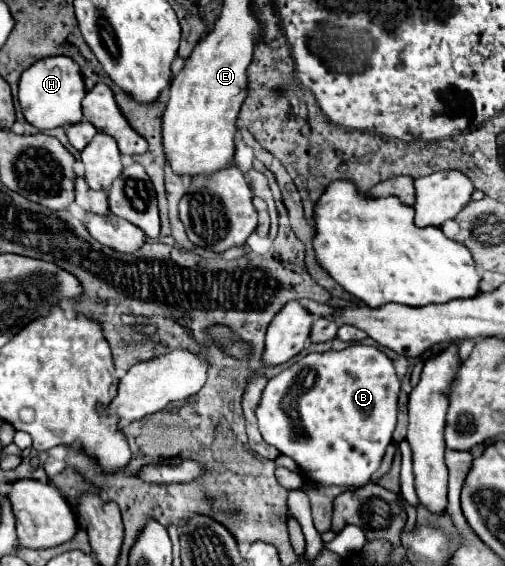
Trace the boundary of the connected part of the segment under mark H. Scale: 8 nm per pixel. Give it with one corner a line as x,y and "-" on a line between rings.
58,55
58,57
40,59
22,73
18,101
20,101
26,121
32,123
34,127
46,131
46,129
78,123
82,119
80,103
82,103
84,95
86,95
86,87
84,87
84,79
80,75
78,63
72,61
70,57

